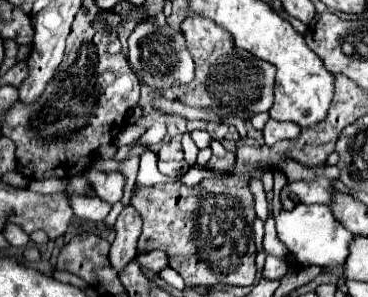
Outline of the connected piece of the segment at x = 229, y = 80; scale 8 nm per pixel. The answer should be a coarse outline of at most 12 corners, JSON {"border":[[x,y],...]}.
{"border":[[207,17],[181,31],[195,79],[165,99],[253,119],[277,71]]}

